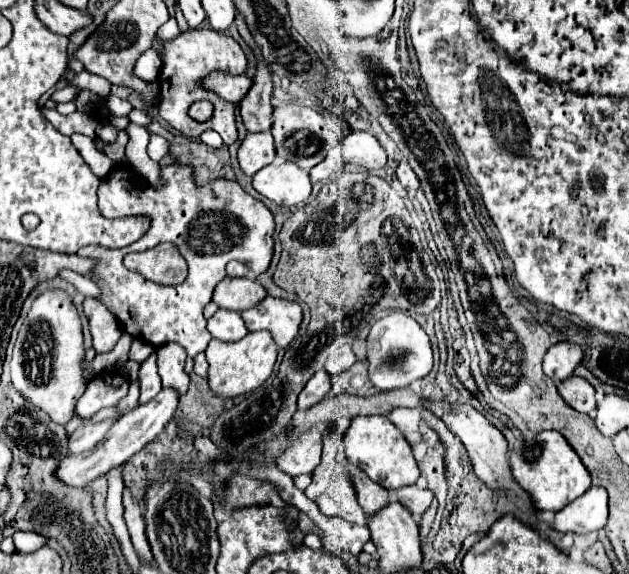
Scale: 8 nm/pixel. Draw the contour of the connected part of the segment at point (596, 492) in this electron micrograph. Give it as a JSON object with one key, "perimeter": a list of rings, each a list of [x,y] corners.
{"perimeter":[[[590,487],[578,501],[572,501],[556,513],[556,531],[590,533],[606,527],[608,521],[608,493],[604,487]]]}

